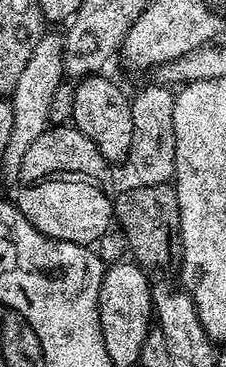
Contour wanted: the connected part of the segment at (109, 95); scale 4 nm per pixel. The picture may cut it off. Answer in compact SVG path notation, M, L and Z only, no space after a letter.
M106 74L89 75L87 78L80 78L76 82L76 96L74 98L73 113L70 122L73 126L93 141L101 156L112 165L126 160L131 153L133 145L133 109L131 108L132 96L126 95L117 84L111 79L106 79Z

